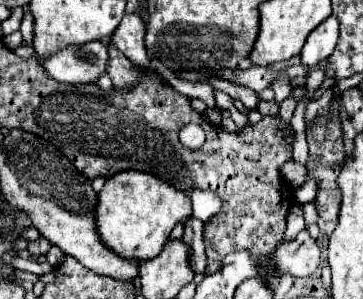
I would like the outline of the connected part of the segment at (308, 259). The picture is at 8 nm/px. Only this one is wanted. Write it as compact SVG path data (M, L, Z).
M302 230L292 242L276 248L276 262L294 276L312 276L320 266L320 248L316 240Z

